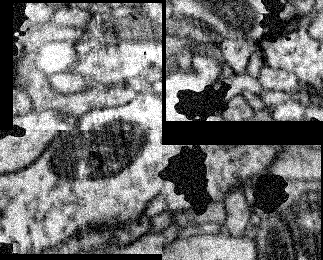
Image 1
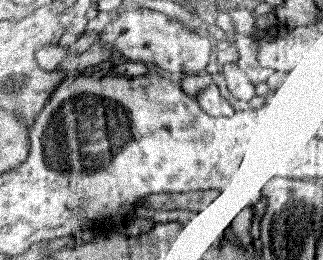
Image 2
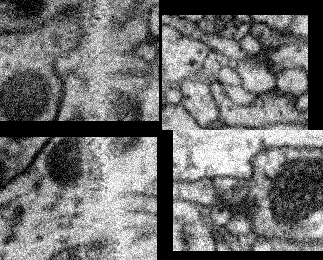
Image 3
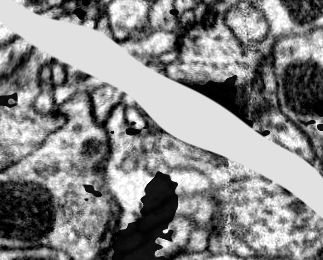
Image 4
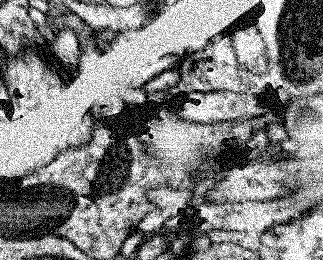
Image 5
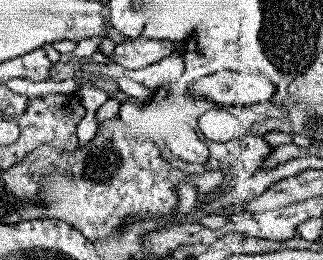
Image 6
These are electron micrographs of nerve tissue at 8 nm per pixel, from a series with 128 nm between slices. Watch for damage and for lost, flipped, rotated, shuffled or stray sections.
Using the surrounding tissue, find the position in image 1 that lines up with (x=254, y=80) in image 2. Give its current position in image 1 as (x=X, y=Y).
(x=273, y=82)

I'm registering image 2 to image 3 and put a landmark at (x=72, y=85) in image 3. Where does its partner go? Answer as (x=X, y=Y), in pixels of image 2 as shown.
(x=58, y=75)

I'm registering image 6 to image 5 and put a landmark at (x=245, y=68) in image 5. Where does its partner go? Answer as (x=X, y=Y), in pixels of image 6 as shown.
(x=234, y=46)

